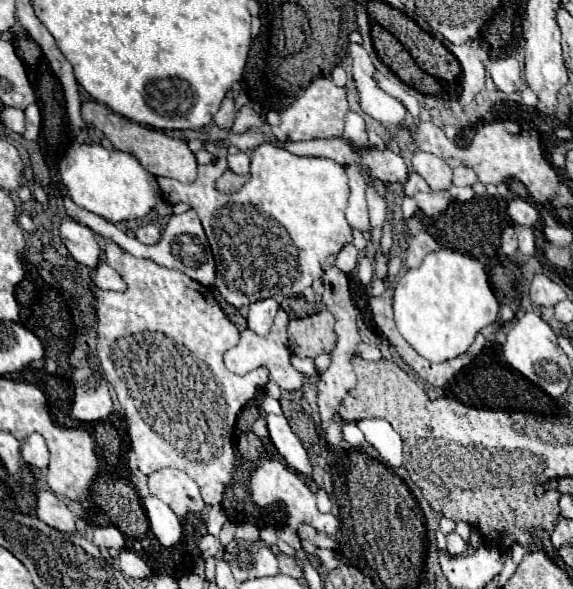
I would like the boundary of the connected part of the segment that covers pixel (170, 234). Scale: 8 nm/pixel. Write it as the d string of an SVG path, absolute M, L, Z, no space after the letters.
M69 197L63 199L63 207L65 207L65 211L67 211L67 215L69 215L71 219L77 219L79 223L87 225L93 233L97 233L97 235L101 235L101 237L105 237L105 239L115 241L121 249L129 251L131 255L141 257L141 259L151 259L153 263L157 263L157 265L161 265L161 267L167 267L167 269L181 271L181 273L189 275L193 281L197 281L197 283L201 283L201 285L205 285L205 287L211 287L211 285L215 283L215 259L213 259L213 255L211 255L211 249L209 249L205 231L203 231L203 227L201 227L201 221L199 221L199 217L197 217L197 213L195 213L193 209L187 211L187 213L183 213L183 215L171 215L171 217L169 217L169 223L167 223L167 227L165 227L165 231L163 231L161 241L159 241L155 247L145 247L145 245L141 245L135 237L131 237L131 235L123 233L121 229L117 229L113 223L109 223L109 221L105 221L103 217L99 217L99 215L95 215L95 213L91 213L91 211L85 211L83 207L75 205Z

